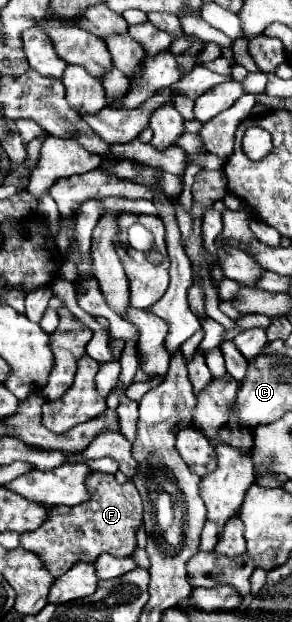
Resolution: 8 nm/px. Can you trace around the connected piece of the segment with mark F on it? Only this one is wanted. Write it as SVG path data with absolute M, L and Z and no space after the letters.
M90 472L86 480L92 498L78 506L54 506L44 526L20 536L20 546L30 548L40 560L48 562L48 572L60 578L78 562L94 562L102 552L130 556L136 550L136 530L142 524L142 500L134 482L118 484L112 474Z

